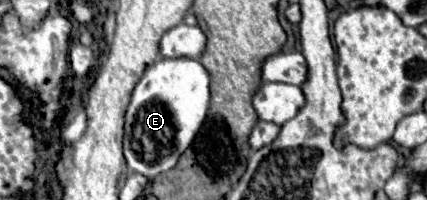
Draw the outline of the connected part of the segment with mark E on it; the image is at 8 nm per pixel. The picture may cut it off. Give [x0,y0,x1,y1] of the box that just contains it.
[124,58,210,178]

